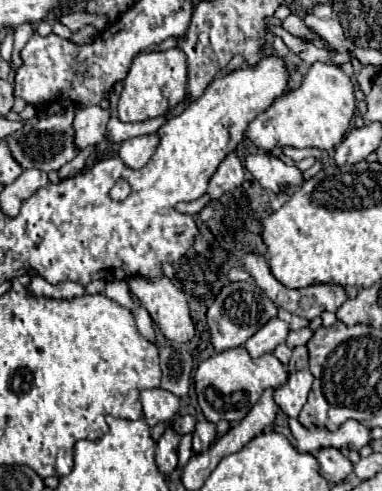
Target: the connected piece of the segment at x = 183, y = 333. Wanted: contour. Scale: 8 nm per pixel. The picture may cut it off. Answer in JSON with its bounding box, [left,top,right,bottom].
[128,275,194,341]

